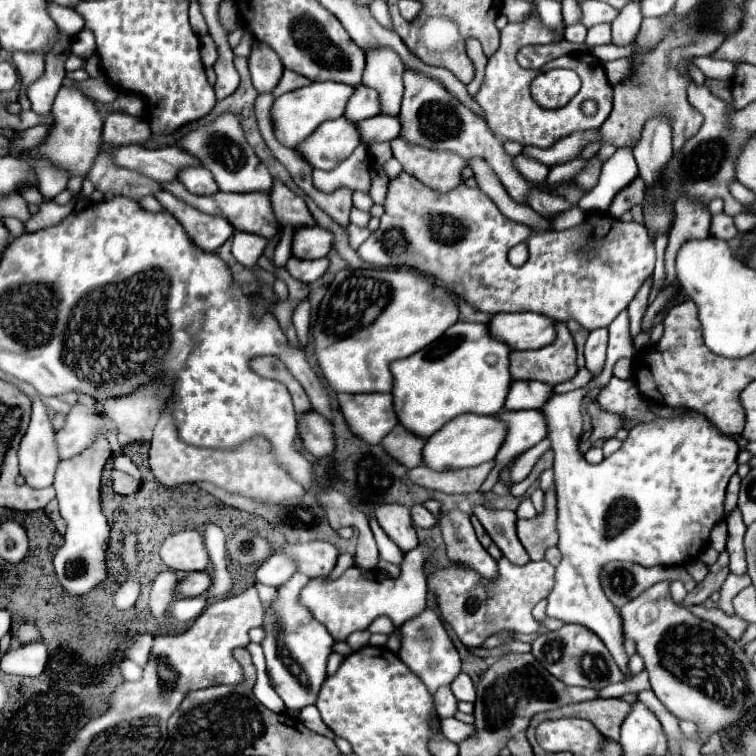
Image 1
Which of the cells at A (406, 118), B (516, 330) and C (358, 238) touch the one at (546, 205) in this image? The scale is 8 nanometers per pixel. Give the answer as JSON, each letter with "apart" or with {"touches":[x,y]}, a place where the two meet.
{"A":{"touches":[540,191]},"B":"apart","C":"apart"}

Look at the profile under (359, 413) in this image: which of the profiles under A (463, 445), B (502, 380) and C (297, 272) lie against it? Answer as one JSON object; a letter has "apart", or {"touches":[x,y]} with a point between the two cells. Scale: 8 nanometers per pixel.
{"A":"apart","B":{"touches":[393,407]},"C":"apart"}

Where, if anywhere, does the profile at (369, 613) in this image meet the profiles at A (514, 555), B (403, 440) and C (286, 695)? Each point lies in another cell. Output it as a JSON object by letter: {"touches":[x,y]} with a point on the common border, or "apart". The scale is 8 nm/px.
{"A":"apart","B":"apart","C":{"touches":[312,613]}}

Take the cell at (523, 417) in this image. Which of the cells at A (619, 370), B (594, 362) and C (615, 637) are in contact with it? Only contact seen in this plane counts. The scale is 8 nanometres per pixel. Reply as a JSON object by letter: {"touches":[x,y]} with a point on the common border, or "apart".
{"A":"apart","B":"apart","C":{"touches":[545,421]}}

